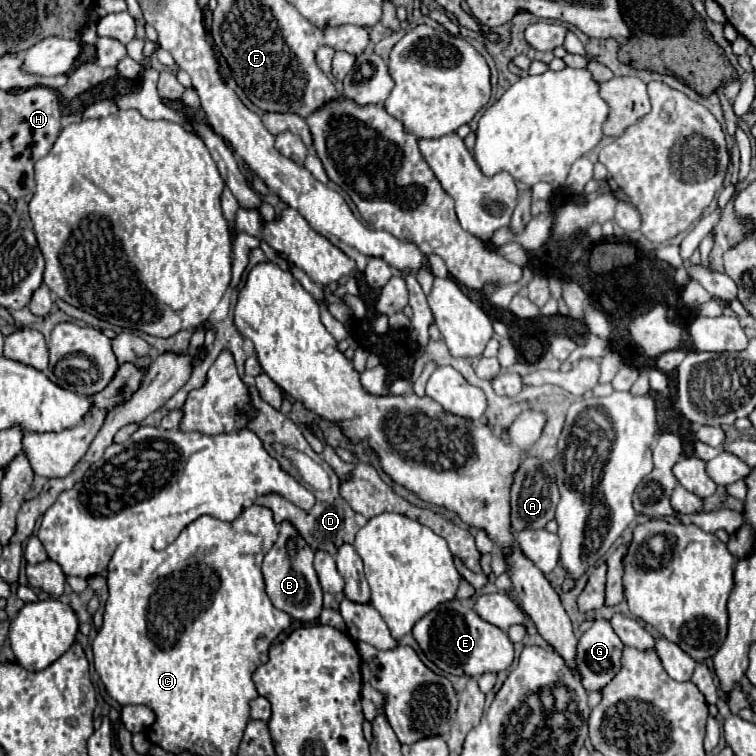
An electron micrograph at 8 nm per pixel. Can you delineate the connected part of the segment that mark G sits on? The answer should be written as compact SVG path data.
M596 620L592 628L580 636L576 670L588 692L604 688L618 674L622 650L624 644L608 620Z

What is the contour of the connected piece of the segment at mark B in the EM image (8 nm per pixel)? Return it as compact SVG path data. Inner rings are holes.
M284 522L280 524L280 536L276 544L270 548L270 552L264 556L262 562L266 594L270 596L272 604L300 622L314 622L322 612L322 588L316 570L312 566L312 560L314 560L312 548L304 542L304 538L300 538L300 534L290 522Z

